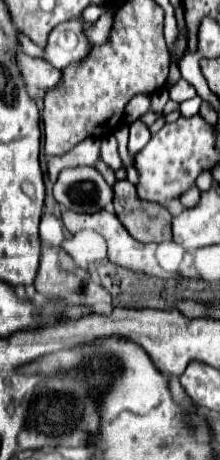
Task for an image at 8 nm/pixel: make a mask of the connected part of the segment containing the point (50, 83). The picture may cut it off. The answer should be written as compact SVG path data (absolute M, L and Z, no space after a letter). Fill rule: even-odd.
M17 53L17 65L29 85L37 85L43 91L51 91L61 81L61 69L55 69L45 59L35 59L25 53Z

